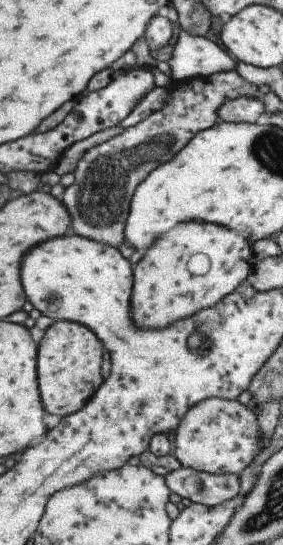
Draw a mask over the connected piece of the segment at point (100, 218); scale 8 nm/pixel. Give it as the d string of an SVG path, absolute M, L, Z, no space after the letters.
M234 70L212 74L208 78L176 80L165 87L168 100L160 110L125 128L120 136L82 154L74 170L76 182L65 190L63 198L72 216L72 229L76 235L119 249L123 243L131 197L148 173L174 158L196 133L214 126L218 119L216 112L226 100L240 96L257 98L256 86L242 80Z

